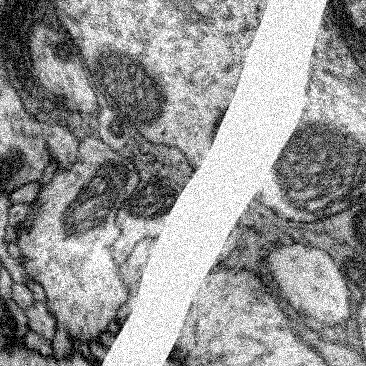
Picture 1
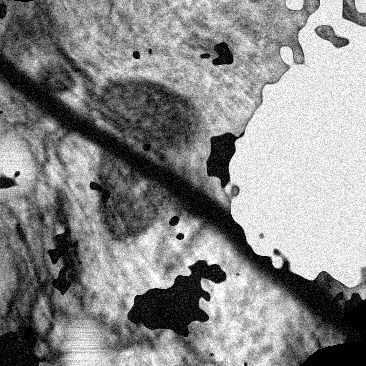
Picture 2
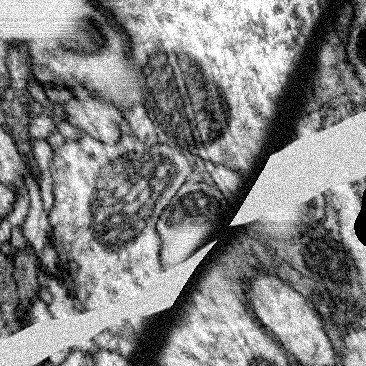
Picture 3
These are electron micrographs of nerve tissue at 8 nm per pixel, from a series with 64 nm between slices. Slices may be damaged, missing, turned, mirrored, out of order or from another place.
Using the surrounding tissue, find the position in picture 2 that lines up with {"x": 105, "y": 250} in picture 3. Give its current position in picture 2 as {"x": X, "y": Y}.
{"x": 113, "y": 237}

